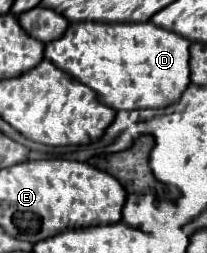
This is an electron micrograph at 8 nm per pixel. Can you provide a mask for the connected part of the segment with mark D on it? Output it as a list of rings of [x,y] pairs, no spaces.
[[[79,21],[79,23],[71,23],[65,31],[65,35],[61,39],[55,39],[53,43],[47,43],[45,45],[45,59],[49,59],[53,65],[57,65],[61,71],[69,73],[71,77],[75,77],[77,81],[81,81],[83,85],[91,87],[97,95],[99,95],[99,101],[105,103],[107,107],[115,109],[115,111],[121,111],[121,109],[159,109],[159,107],[167,107],[171,103],[177,103],[181,93],[185,91],[190,81],[190,68],[189,68],[189,41],[173,31],[167,31],[167,29],[161,29],[157,25],[153,25],[151,21],[147,23],[93,23],[93,21]]]

